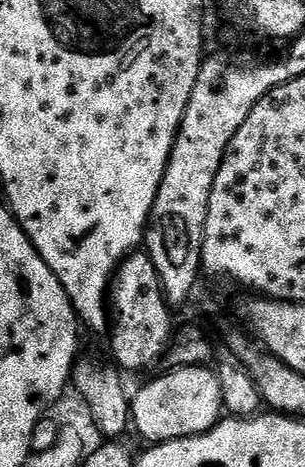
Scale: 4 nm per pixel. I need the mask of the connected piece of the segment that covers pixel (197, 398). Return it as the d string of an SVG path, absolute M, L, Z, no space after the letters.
M187 365L184 367L173 367L162 377L149 381L137 394L131 397L131 425L141 437L146 437L149 443L160 443L163 441L174 441L184 437L194 437L200 433L206 433L213 429L223 417L223 406L221 403L221 384L216 372L212 368L199 365Z

